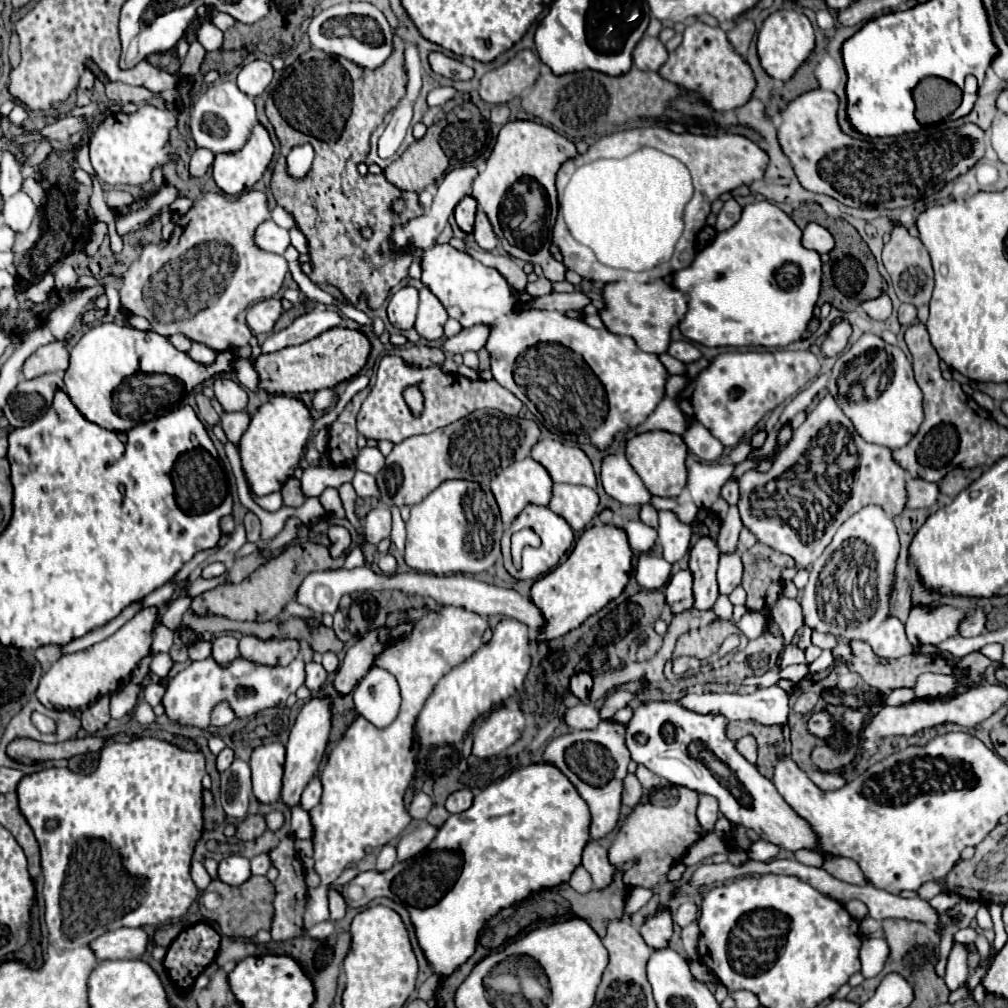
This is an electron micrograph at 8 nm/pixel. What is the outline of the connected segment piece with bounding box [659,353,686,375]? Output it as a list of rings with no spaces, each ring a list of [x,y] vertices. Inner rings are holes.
[[[663,353],[659,359],[661,359],[661,363],[665,365],[665,369],[670,375],[681,375],[686,371],[685,365],[679,359],[675,359],[675,357],[667,355],[667,353]]]

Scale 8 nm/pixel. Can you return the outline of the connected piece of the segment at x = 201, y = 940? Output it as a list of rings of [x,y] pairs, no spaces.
[[[203,921],[195,923],[191,927],[183,929],[177,935],[177,939],[169,945],[169,951],[165,955],[165,969],[169,971],[175,985],[181,985],[181,989],[187,991],[187,989],[191,989],[195,977],[215,959],[217,951],[219,951],[219,935],[217,935],[217,931],[209,923],[203,923]]]

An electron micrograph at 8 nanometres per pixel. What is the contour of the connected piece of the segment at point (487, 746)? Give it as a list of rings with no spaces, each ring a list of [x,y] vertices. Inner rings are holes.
[[[499,707],[483,721],[473,741],[475,757],[491,757],[503,753],[521,737],[521,727],[525,727],[525,717],[519,709]]]

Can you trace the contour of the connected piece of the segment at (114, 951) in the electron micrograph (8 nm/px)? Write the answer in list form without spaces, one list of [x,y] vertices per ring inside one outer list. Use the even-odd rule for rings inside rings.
[[[127,927],[109,931],[91,941],[91,949],[95,951],[99,961],[137,959],[145,953],[147,945],[149,945],[149,935],[143,929],[127,929]]]

